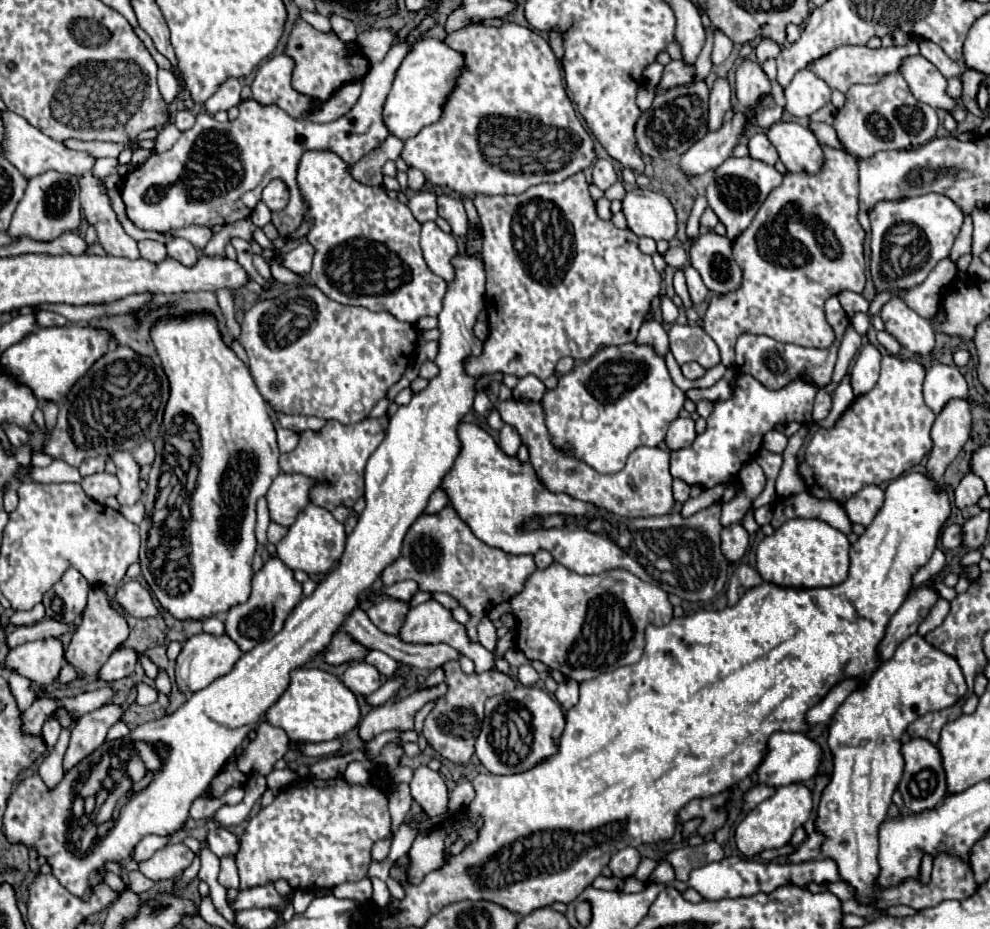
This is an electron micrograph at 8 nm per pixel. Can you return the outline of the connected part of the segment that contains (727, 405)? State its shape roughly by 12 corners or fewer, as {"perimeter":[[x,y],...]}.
{"perimeter":[[750,374],[706,432],[672,452],[672,476],[712,488],[790,416],[812,422],[818,386],[768,390]]}

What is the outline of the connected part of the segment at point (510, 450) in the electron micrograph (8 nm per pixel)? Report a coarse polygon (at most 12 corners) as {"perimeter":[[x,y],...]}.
{"perimeter":[[510,424],[500,430],[500,448],[508,456],[516,456],[520,444]]}

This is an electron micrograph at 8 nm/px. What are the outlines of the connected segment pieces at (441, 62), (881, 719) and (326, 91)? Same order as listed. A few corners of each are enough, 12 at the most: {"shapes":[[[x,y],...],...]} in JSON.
{"shapes":[[[434,38],[396,70],[384,124],[400,140],[434,124],[462,56]],[[914,634],[832,716],[822,854],[866,904],[902,734],[966,682]],[[298,20],[292,86],[318,100],[364,78],[366,56]]]}

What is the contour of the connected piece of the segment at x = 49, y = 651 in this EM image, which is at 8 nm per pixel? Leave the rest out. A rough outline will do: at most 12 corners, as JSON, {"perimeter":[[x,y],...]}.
{"perimeter":[[58,638],[14,648],[6,666],[42,690],[58,678],[64,646]]}

